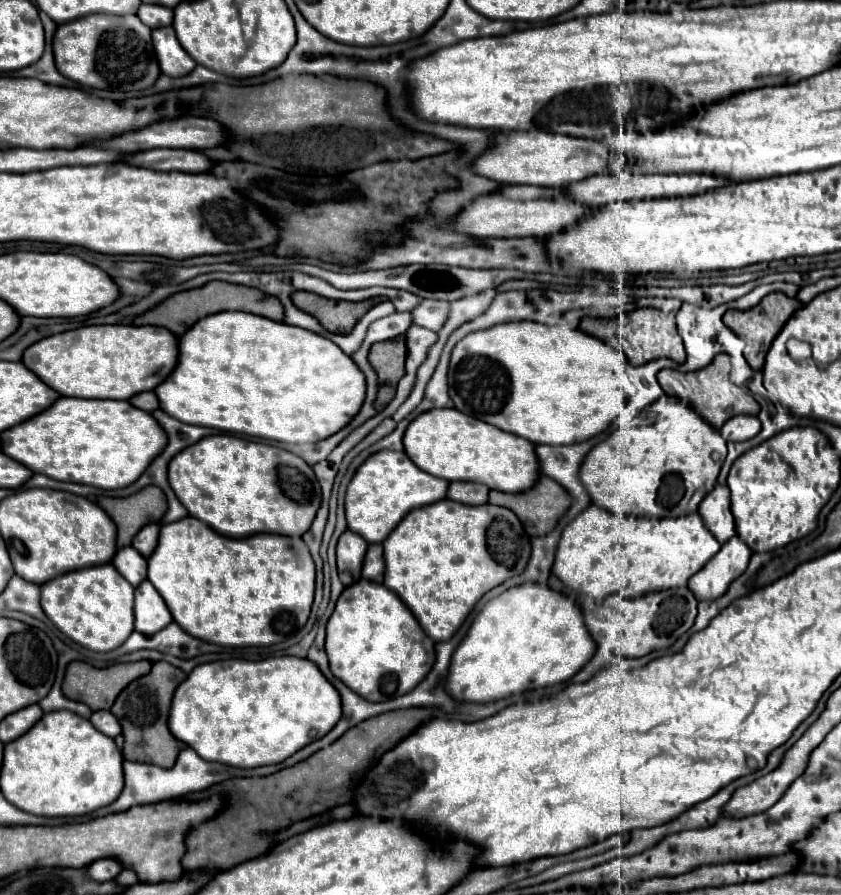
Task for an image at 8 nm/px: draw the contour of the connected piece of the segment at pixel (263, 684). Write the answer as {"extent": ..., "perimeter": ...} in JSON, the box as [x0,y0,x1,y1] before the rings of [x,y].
{"extent":[168,655,340,769],"perimeter":[[[282,655],[264,661],[228,659],[196,665],[174,693],[168,723],[172,735],[188,743],[202,759],[250,769],[282,763],[308,743],[324,737],[338,723],[340,715],[340,695],[322,671],[318,671],[318,665],[310,663],[310,659]]]}

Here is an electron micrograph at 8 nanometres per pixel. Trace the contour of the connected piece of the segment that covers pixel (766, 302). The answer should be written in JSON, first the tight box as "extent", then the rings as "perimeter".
{"extent":[724,293,802,369],"perimeter":[[[770,293],[766,295],[756,307],[752,309],[746,309],[746,311],[736,311],[736,309],[730,309],[724,313],[724,323],[738,335],[746,341],[746,347],[744,347],[744,357],[746,361],[750,363],[750,367],[754,369],[762,369],[764,365],[764,359],[766,359],[766,353],[774,341],[774,337],[782,331],[784,323],[792,317],[792,313],[798,309],[798,305],[802,307],[802,303],[798,299],[792,299],[792,297],[786,297],[784,293]]]}

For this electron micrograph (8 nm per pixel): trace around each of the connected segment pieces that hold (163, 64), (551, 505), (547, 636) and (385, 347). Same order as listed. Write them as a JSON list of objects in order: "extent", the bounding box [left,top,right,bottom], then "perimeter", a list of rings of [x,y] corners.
[{"extent":[152,27,196,77],"perimeter":[[[172,27],[154,29],[152,43],[154,43],[154,51],[156,51],[162,73],[170,77],[182,77],[182,75],[188,75],[196,67],[194,59],[190,59],[190,55],[182,51],[182,45],[178,43]]]},{"extent":[490,475,572,537],"perimeter":[[[540,475],[536,485],[528,491],[522,491],[522,493],[500,493],[500,491],[490,491],[490,503],[492,505],[504,505],[508,507],[510,511],[514,511],[518,515],[518,519],[522,521],[526,533],[530,537],[536,537],[536,535],[544,535],[548,531],[552,531],[552,527],[558,523],[558,519],[564,515],[564,511],[570,507],[570,501],[572,497],[568,495],[568,491],[556,483],[554,479],[546,477],[546,475]]]},{"extent":[446,583,596,703],"perimeter":[[[544,583],[516,585],[500,593],[498,597],[490,599],[484,605],[484,609],[476,615],[464,641],[454,651],[446,691],[458,701],[474,701],[474,703],[498,701],[512,693],[522,693],[528,689],[568,681],[574,673],[578,673],[584,667],[584,663],[594,655],[594,651],[596,643],[588,633],[582,609],[574,603],[574,599],[570,599],[564,593],[552,591]]]},{"extent":[368,335,406,411],"perimeter":[[[404,335],[392,341],[382,341],[372,345],[368,361],[378,375],[378,397],[374,401],[376,411],[382,411],[392,401],[396,385],[404,375],[404,359],[406,359]]]}]

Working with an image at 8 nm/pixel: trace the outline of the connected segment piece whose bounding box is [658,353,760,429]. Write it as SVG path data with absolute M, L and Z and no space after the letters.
M720 353L714 357L714 361L708 365L708 369L698 369L698 371L688 371L688 373L682 373L676 369L662 369L658 373L658 381L664 389L664 393L688 401L712 427L720 429L734 415L740 415L740 413L758 415L758 411L760 411L754 397L742 393L742 389L732 383L730 369L732 369L730 355Z

